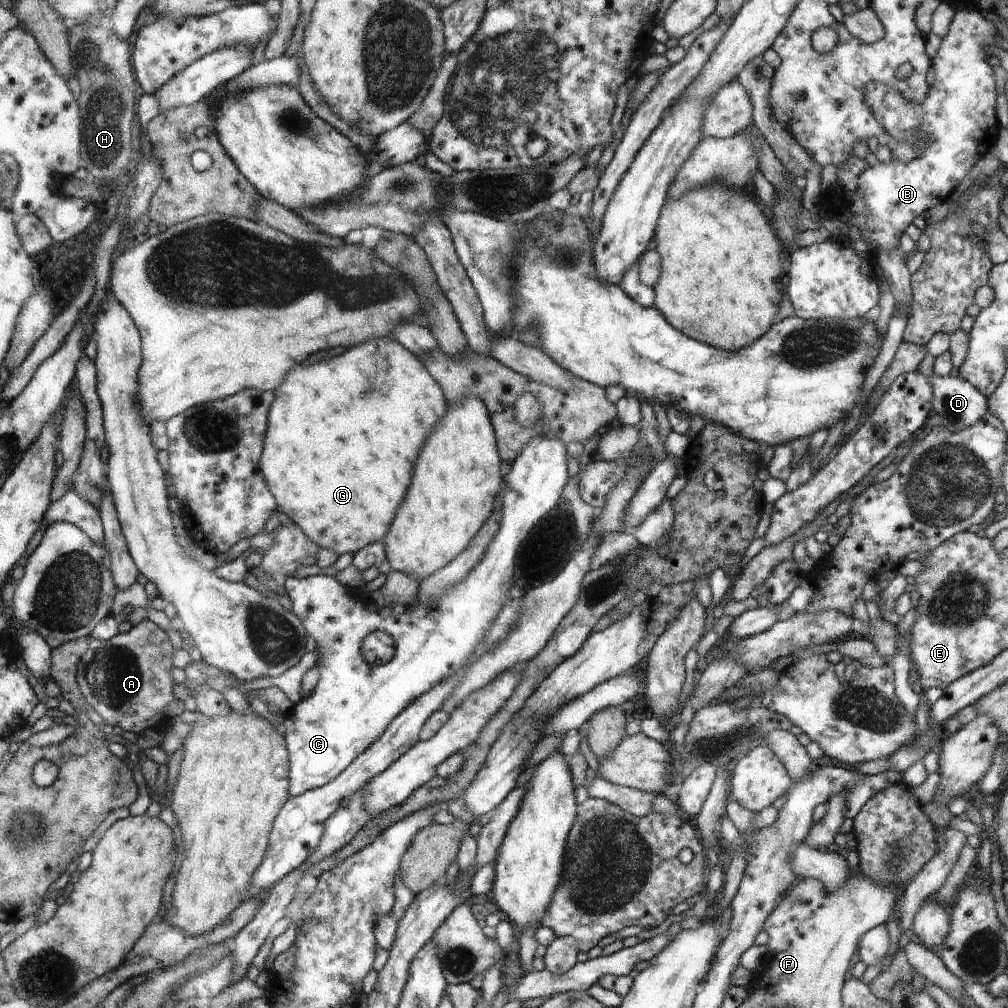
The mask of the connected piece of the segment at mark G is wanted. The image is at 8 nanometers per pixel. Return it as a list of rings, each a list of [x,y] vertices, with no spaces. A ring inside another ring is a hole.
[[[370,338],[354,348],[344,350],[344,354],[334,356],[334,358],[324,358],[312,366],[296,366],[280,388],[276,392],[276,404],[272,404],[272,416],[268,416],[268,440],[264,440],[262,454],[262,468],[264,476],[268,476],[268,486],[272,492],[276,492],[276,504],[278,508],[292,522],[312,539],[314,544],[329,550],[334,550],[336,554],[356,554],[362,548],[366,548],[372,542],[384,542],[388,530],[392,526],[392,520],[395,519],[396,511],[399,510],[400,504],[404,502],[404,496],[407,495],[408,484],[410,484],[410,474],[412,474],[412,462],[416,460],[424,440],[434,434],[440,428],[440,422],[444,420],[448,412],[448,400],[443,387],[428,372],[427,366],[423,361],[411,353],[399,341],[391,338]]]

